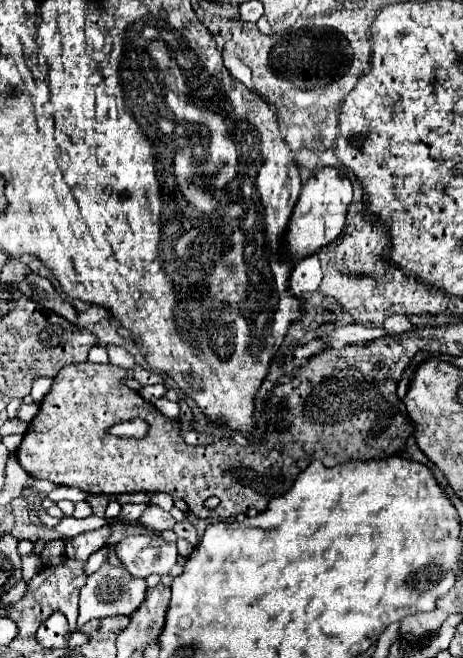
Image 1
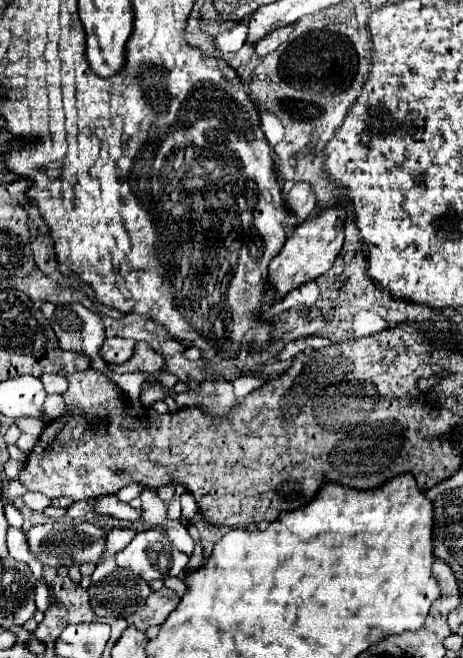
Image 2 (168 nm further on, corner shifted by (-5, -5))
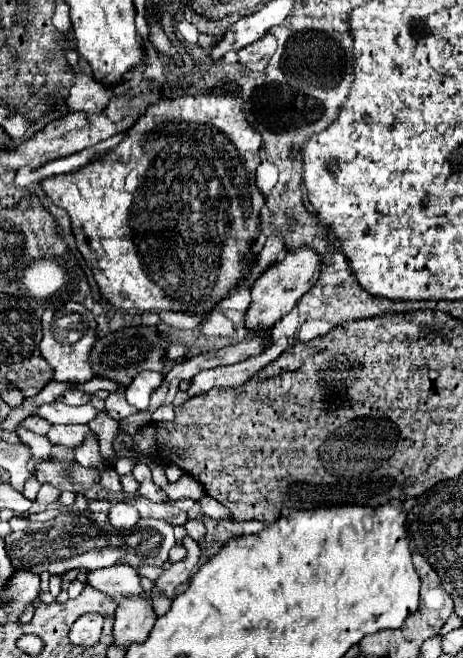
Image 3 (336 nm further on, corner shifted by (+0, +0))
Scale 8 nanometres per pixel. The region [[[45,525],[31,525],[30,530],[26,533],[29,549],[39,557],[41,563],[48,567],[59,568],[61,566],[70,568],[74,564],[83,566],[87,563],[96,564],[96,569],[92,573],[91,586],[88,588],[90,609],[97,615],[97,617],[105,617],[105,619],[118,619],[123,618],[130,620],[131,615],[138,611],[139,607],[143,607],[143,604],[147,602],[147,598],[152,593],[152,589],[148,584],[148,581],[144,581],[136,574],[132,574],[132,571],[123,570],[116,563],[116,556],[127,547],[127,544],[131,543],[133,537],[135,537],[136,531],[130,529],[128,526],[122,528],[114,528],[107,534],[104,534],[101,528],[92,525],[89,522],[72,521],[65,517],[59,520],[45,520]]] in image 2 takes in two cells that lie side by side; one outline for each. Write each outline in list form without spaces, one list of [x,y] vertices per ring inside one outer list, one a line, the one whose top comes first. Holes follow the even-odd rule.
[[[65,517],[59,520],[45,520],[45,525],[31,525],[26,533],[29,549],[48,567],[70,568],[74,564],[83,566],[87,563],[98,564],[102,560],[106,545],[106,534],[101,528],[89,522],[72,521]]]
[[[128,526],[114,528],[106,534],[106,545],[102,560],[96,564],[97,568],[90,576],[91,586],[88,588],[90,609],[97,617],[105,617],[105,619],[123,618],[129,621],[131,615],[138,611],[139,607],[143,607],[152,593],[148,581],[132,574],[132,571],[123,570],[116,563],[116,556],[127,547],[127,544],[131,543],[135,534],[136,531]]]

